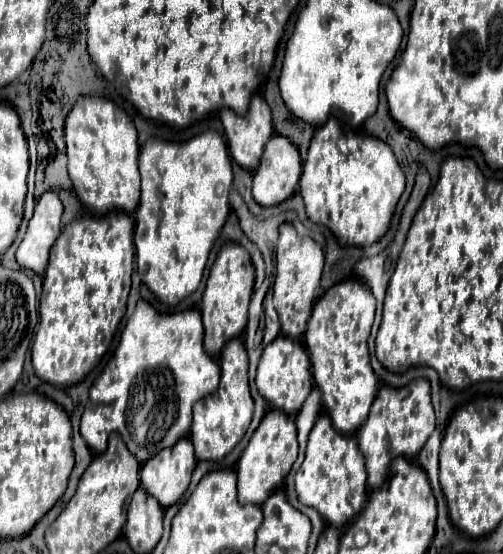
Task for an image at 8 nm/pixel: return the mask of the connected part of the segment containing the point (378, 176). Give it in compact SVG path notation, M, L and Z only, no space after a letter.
M327 120L315 130L315 136L309 146L309 154L303 164L303 174L299 180L297 192L305 202L305 210L311 222L327 226L341 246L371 246L389 230L395 206L405 190L405 176L397 164L393 150L379 138L345 130L335 120Z

